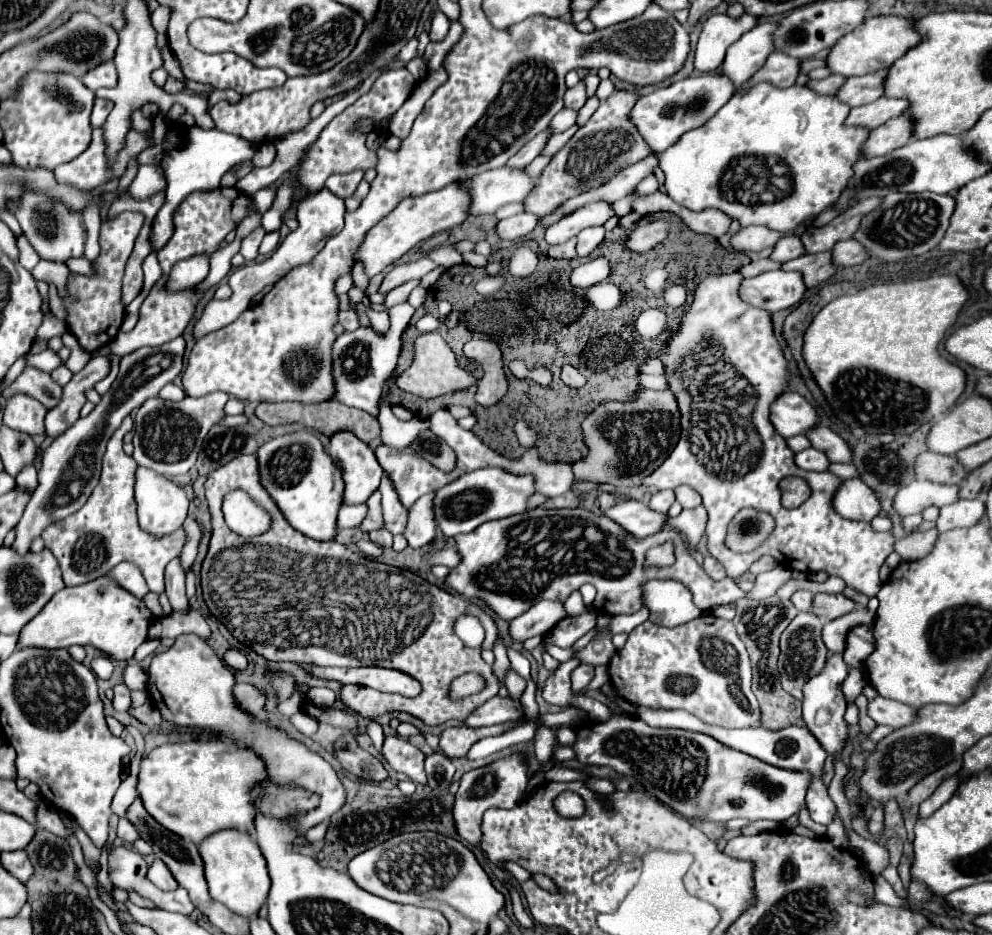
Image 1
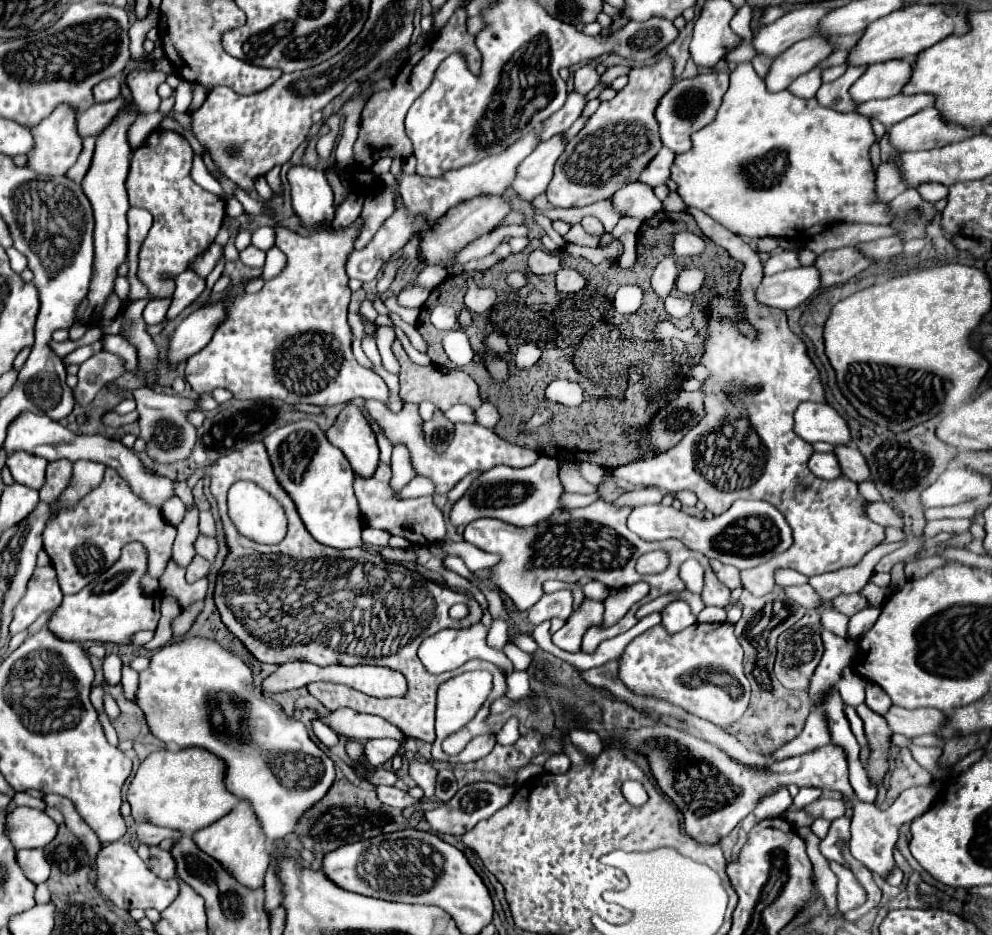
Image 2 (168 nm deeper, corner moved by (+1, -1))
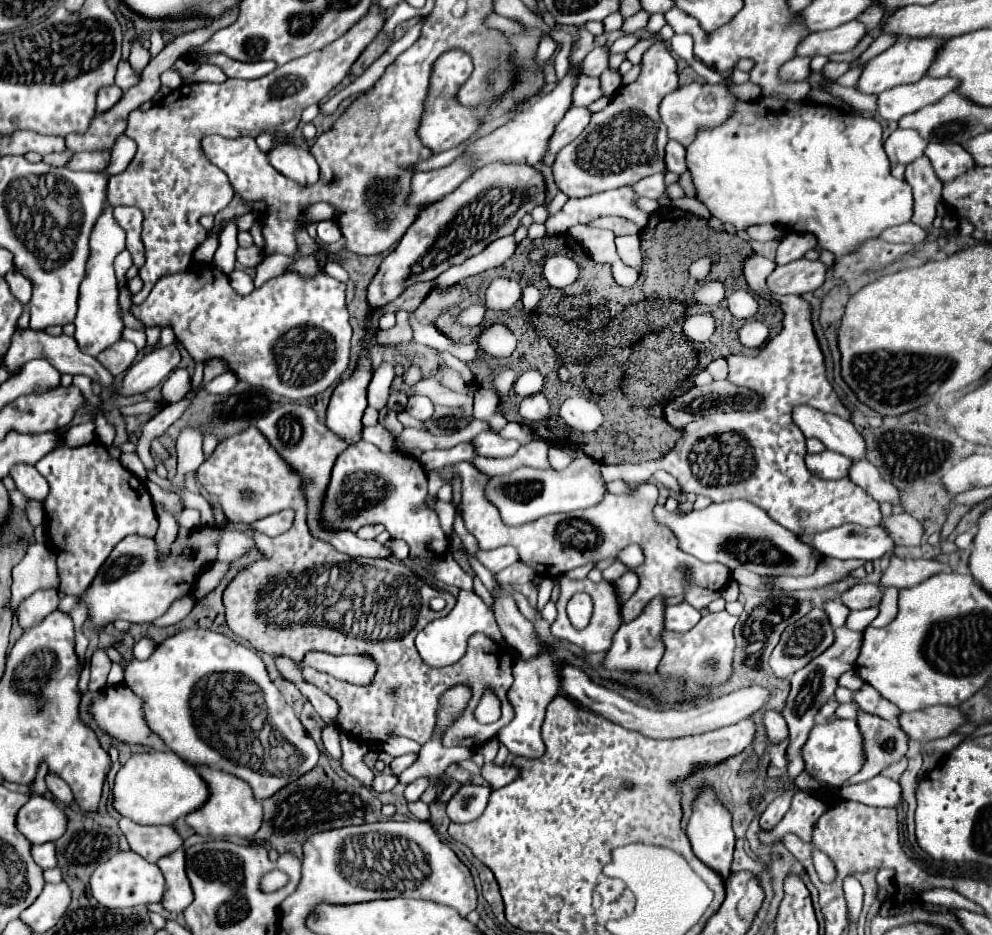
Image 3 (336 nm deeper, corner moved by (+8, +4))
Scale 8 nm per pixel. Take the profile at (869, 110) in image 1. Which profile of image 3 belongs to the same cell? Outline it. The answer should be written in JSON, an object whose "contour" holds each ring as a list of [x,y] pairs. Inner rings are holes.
{"contour":[[[921,78],[919,82],[895,86],[877,96],[877,112],[885,120],[899,120],[909,112],[917,112],[923,106],[929,106],[941,100],[945,94],[957,88],[953,78]]]}

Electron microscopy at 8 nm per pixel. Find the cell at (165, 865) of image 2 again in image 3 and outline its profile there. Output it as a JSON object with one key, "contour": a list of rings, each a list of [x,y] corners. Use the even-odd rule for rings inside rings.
{"contour":[[[121,818],[119,828],[131,850],[149,862],[157,862],[157,858],[173,854],[183,844],[181,836],[171,826],[141,826],[129,818]]]}

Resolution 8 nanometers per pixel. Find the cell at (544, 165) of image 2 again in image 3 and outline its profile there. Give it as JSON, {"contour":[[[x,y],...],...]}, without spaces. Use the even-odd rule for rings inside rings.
{"contour":[[[571,108],[571,110],[567,110],[563,120],[555,126],[553,136],[549,138],[547,154],[543,158],[545,166],[551,166],[555,162],[555,156],[561,150],[561,146],[569,144],[573,138],[577,138],[577,134],[581,134],[581,130],[589,124],[589,118],[591,118],[591,112],[587,108]]]}

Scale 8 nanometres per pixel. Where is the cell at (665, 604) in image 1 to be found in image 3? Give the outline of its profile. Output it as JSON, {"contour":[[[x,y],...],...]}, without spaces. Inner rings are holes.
{"contour":[[[681,602],[675,606],[665,608],[665,630],[675,630],[675,632],[685,632],[691,630],[701,618],[701,612],[695,610],[691,604]]]}

